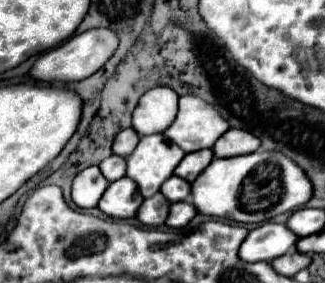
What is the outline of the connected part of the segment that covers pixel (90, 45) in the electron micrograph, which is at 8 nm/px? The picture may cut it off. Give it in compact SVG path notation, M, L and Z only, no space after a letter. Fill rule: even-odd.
M89 29L85 33L73 35L59 47L53 47L47 53L41 53L33 63L29 75L31 79L41 83L77 83L81 79L91 77L97 69L101 69L105 61L111 57L111 53L115 53L115 49L117 49L115 33L109 33L109 29Z

